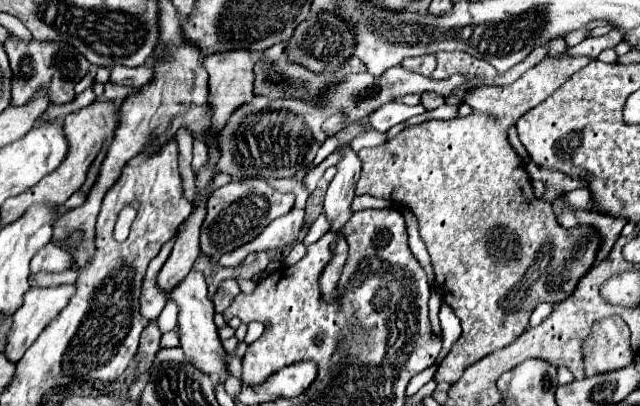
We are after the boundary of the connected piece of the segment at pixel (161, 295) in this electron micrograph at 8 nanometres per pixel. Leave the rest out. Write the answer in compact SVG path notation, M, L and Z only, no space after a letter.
M171 239L167 245L163 245L161 253L151 261L149 269L147 269L147 275L145 275L145 281L143 281L143 293L141 293L141 315L149 321L157 319L159 313L163 311L165 303L167 303L167 293L165 289L161 289L157 285L157 275L163 267L163 263L167 261L169 253L171 253L171 247L173 247L175 239Z

